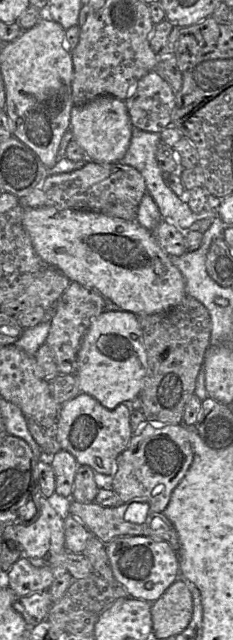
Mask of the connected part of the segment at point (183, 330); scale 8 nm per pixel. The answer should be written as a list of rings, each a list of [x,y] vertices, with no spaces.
[[[186,295],[180,304],[166,312],[137,317],[147,355],[147,371],[140,392],[146,422],[182,424],[185,406],[195,392],[198,374],[210,346],[209,312],[201,302]]]

